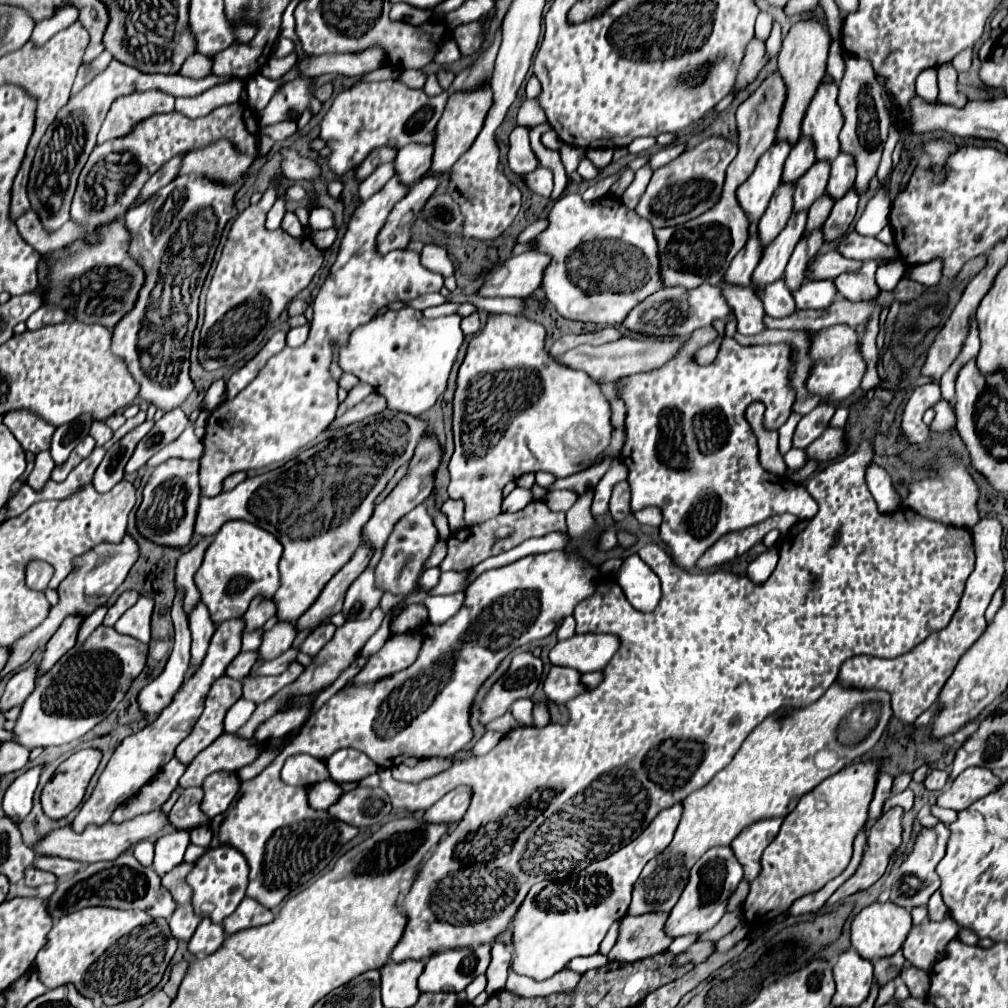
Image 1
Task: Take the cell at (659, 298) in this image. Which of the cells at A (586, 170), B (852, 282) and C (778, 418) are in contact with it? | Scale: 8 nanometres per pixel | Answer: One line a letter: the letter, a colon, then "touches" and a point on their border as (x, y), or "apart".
A: apart
B: apart
C: touches (698, 328)

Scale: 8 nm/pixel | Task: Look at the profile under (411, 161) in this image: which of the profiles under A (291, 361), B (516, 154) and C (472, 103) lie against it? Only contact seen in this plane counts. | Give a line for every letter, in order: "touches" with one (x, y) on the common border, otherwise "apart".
A: touches (400, 181)
B: apart
C: touches (431, 158)

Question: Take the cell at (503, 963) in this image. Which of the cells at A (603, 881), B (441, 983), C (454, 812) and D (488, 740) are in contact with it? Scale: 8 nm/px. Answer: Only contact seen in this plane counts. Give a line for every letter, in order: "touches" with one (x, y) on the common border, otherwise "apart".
A: touches (511, 957)
B: touches (490, 957)
C: apart
D: apart

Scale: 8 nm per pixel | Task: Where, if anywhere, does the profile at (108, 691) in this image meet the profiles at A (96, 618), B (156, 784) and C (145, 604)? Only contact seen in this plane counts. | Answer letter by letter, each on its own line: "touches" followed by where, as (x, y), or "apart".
A: touches (89, 636)
B: apart
C: touches (129, 635)

